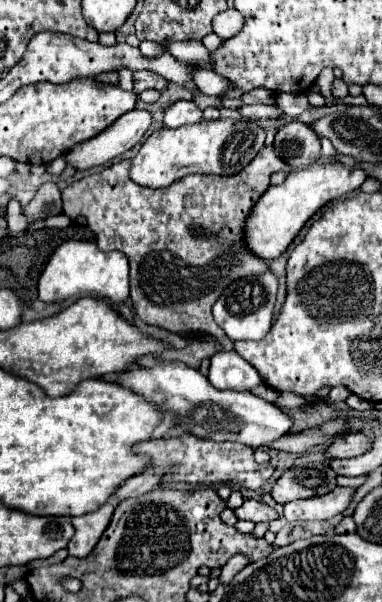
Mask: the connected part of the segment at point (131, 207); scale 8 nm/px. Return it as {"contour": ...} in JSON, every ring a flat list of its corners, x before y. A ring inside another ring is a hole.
{"contour":[[264,146,264,148,260,150,260,154,256,154,256,158,252,160,252,164,248,164,248,168,244,168,244,170,238,172,236,176,192,174,192,176,186,176,186,178,174,182,172,186,158,188,158,190,152,190,152,188,144,188,144,186,134,184,134,182,130,180,130,176,128,176,128,170,130,170,130,168,132,168,132,162,130,162,130,160,120,160,120,162,116,162,116,164,104,168,102,172,96,172,96,174,90,174,90,176,84,176,82,180,68,184,68,186,62,190,64,212,66,212,70,218,86,216,88,226,90,226,90,230,96,234,96,242,100,244,102,250,106,250,106,252,110,252,110,250,120,250,120,252,126,254,126,258,128,258,128,262,130,262,130,300,134,302,136,312,138,312,138,316,140,316,142,322,146,322,146,324,150,324,150,326,160,326,160,328,164,328,164,330,168,330,168,332,176,332,176,334,180,334,180,332,206,332,206,334,214,336,214,338,220,342,222,350,232,350,232,348,234,348,234,342,228,340,228,336,224,336,224,330,214,322,212,306,214,306,214,302,218,300,218,296,222,294,222,290,224,290,230,282,234,282,234,280,238,280,238,278,244,278,244,276,250,276,250,274,264,274,264,272,268,270,268,264,266,264,264,260,252,256,252,254,248,252,244,240,242,240,244,220,246,220,250,208,254,206,254,202,266,192,266,188,268,188,268,184,270,184,270,176,272,176,274,172,286,172,286,174,288,174,288,172,294,172,294,170,302,170,304,166,300,166,300,168,292,168,292,166,284,164,284,162,278,160,278,156,276,156,276,152,274,152,272,146]]}

